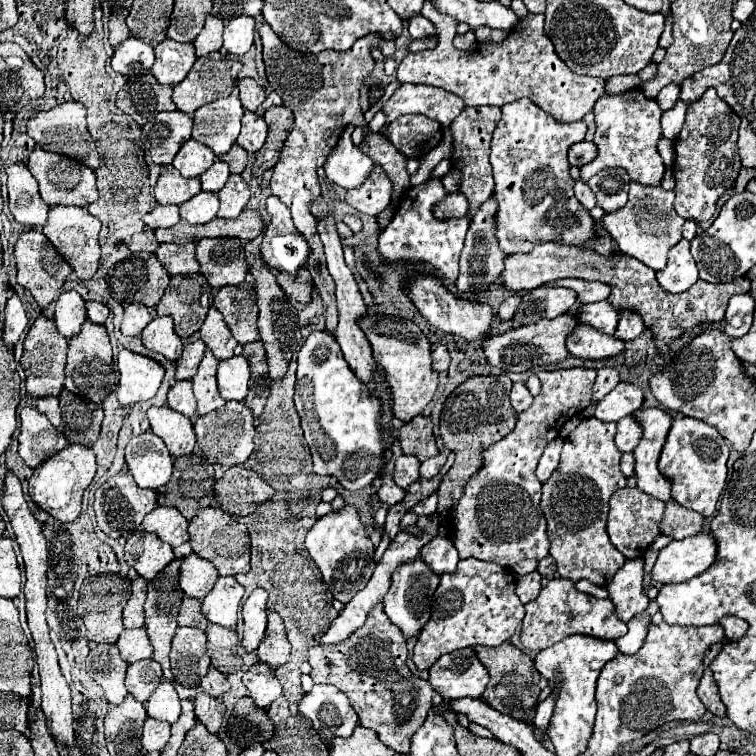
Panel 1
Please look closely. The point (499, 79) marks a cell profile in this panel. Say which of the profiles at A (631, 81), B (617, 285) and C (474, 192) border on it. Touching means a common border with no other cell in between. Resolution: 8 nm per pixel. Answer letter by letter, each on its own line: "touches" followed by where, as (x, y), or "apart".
A: touches (603, 87)
B: apart
C: touches (483, 105)

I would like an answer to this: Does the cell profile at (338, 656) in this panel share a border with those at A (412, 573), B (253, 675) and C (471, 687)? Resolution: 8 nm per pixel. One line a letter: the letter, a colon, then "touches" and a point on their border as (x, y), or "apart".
A: touches (392, 622)
B: apart
C: touches (431, 686)

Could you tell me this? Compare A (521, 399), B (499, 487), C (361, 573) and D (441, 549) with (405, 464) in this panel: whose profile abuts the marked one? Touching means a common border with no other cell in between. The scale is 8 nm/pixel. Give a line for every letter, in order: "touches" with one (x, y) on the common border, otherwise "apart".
A: apart
B: apart
C: apart
D: apart

